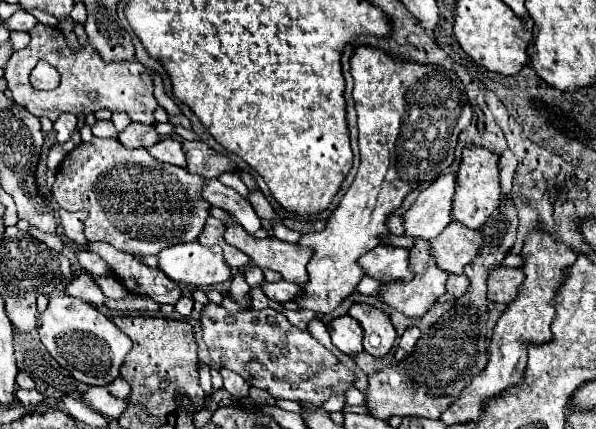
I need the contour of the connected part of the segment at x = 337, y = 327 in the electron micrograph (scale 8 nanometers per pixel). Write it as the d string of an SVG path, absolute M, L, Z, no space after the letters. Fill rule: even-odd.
M343 315L327 325L333 345L345 355L357 355L363 351L363 331L357 319Z

